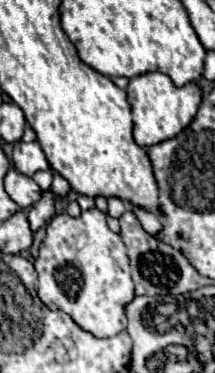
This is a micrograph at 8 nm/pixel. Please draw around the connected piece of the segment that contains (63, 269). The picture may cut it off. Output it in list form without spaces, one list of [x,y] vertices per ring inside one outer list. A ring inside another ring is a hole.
[[[97,208],[81,212],[79,218],[57,214],[47,224],[47,234],[39,246],[35,262],[39,272],[37,292],[51,310],[63,310],[87,332],[99,338],[115,336],[125,330],[125,304],[133,300],[133,280],[129,258],[119,234],[107,226],[107,216]]]

